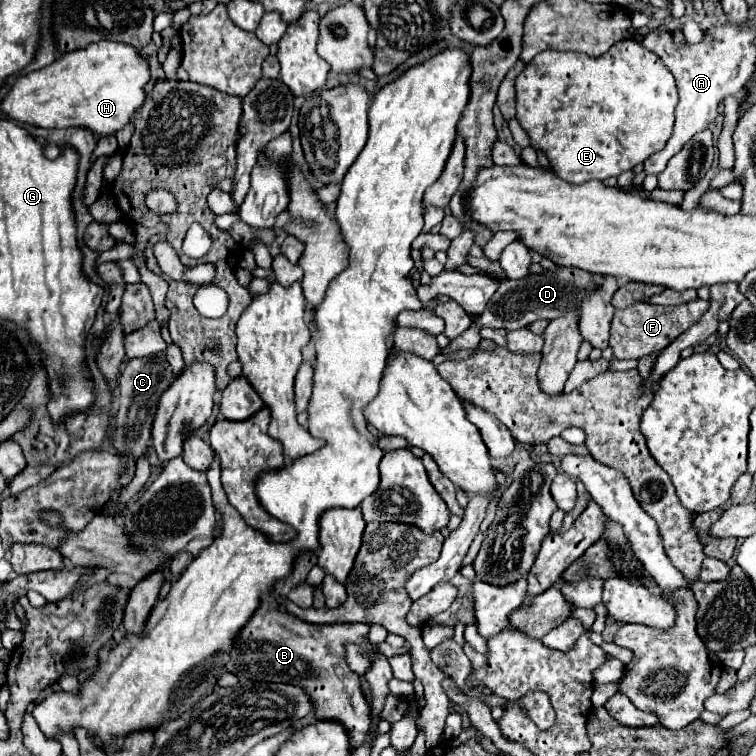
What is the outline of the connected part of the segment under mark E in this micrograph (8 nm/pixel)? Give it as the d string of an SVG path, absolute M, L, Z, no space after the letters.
M640 39L618 41L602 57L588 57L584 53L544 51L544 53L538 53L530 63L526 63L524 71L516 77L516 119L528 131L528 135L532 139L532 147L534 149L542 149L546 153L550 165L552 165L552 169L558 173L558 177L562 177L568 183L584 183L584 181L590 181L590 179L604 181L604 179L608 179L612 175L618 177L620 173L630 171L638 163L644 163L652 153L660 151L666 145L666 141L670 139L672 125L674 125L674 107L676 107L676 103L678 103L678 93L676 93L676 81L674 81L672 73L660 61L660 57L654 57L652 51L644 49Z

